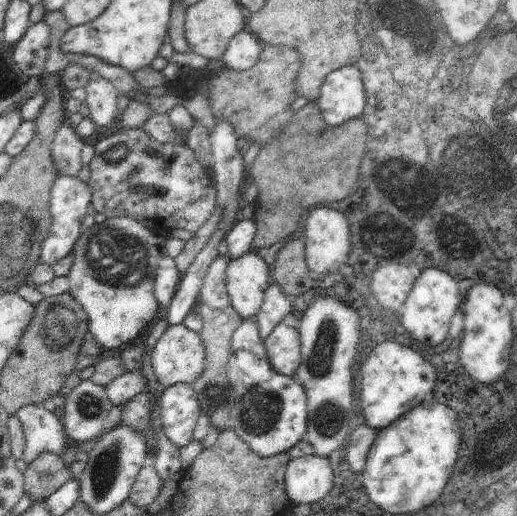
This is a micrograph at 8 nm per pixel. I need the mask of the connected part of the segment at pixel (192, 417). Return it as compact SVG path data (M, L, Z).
M180 383L165 390L160 401L165 437L181 450L194 441L196 421L202 414L197 394L188 383Z

